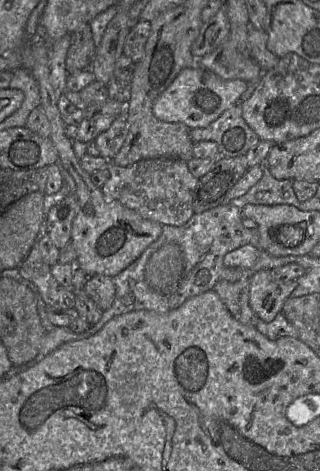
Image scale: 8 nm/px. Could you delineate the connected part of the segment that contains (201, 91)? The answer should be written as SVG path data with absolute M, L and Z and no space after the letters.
M196 64L180 71L173 82L154 101L153 115L160 121L182 123L190 129L204 128L215 121L225 110L240 103L242 94L247 90L247 82L241 79L225 80L214 72Z

